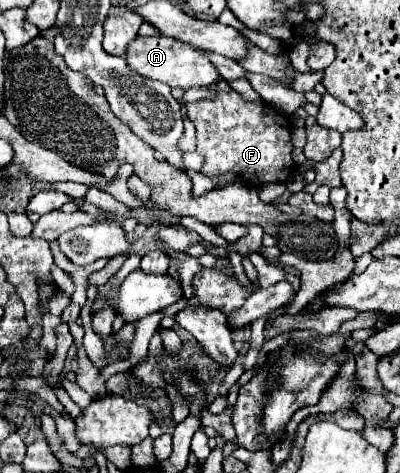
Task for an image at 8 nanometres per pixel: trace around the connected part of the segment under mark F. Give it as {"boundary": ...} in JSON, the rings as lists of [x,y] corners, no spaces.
{"boundary":[[[227,82],[217,84],[217,98],[215,100],[199,100],[193,104],[185,104],[187,116],[197,128],[197,150],[205,158],[205,176],[219,176],[225,172],[235,172],[247,186],[261,188],[271,182],[287,182],[295,172],[295,162],[291,158],[291,124],[285,114],[275,110],[267,104],[245,102],[241,94],[229,88]]]}

